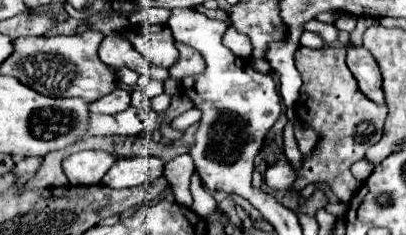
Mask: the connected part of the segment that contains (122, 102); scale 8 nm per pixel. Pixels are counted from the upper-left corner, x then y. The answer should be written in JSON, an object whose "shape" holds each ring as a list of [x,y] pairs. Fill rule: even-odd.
{"shape":[[[116,88],[110,94],[102,96],[100,100],[90,104],[90,112],[98,114],[118,114],[130,106],[130,92],[124,88]]]}

